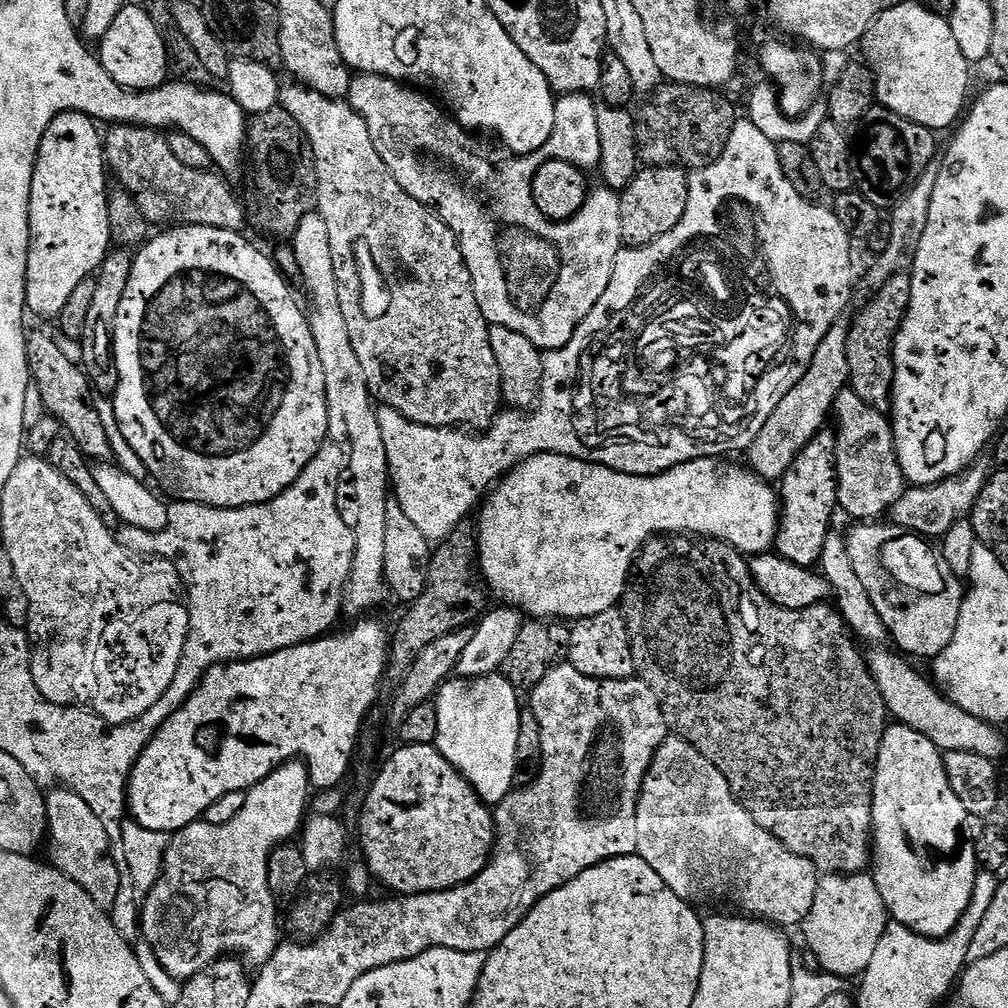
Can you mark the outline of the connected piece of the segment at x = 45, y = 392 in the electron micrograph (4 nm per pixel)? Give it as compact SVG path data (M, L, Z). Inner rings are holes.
M48 332L27 333L26 354L31 383L36 384L38 392L42 394L45 413L59 422L61 429L84 451L89 461L107 461L110 457L108 455L112 452L112 440L108 437L108 428L104 425L95 402L92 401L94 389L88 383L88 375L73 357L72 361L64 353L65 345L55 335L53 336Z

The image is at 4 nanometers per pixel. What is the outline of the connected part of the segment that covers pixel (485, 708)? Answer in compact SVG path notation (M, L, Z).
M493 674L471 678L449 678L440 685L440 690L434 697L438 710L438 738L434 747L444 755L446 762L450 762L450 766L460 771L461 776L489 806L501 804L514 788L512 783L516 769L514 750L518 750L518 722L522 707L522 701L516 696L519 696L518 689L503 674Z

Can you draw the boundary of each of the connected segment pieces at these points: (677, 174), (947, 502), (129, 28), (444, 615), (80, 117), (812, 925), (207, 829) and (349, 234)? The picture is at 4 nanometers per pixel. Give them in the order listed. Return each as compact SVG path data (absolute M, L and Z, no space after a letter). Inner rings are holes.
M641 167L636 176L619 193L620 209L622 210L622 241L629 248L645 248L654 243L662 234L667 234L677 226L686 209L687 182L689 173L683 168L650 168Z
M984 454L977 456L976 461L969 468L965 468L959 476L952 476L937 484L905 487L898 502L894 502L894 506L890 509L891 523L903 531L914 533L916 536L947 537L949 530L971 513L973 506L978 502L978 494L982 494L988 477L994 471L993 461L989 457L987 460L986 457L987 455Z
M132 2L125 3L124 9L114 18L110 30L98 41L98 59L100 65L118 82L118 86L131 88L134 92L145 92L151 88L160 88L169 79L166 42L154 26L147 7L140 8Z
M468 526L455 528L433 551L428 567L428 584L422 595L407 609L408 612L396 624L388 645L389 681L399 682L414 664L414 658L422 654L422 646L442 638L442 634L456 632L459 628L475 625L489 607L489 593L478 575L478 545L473 529Z
M67 112L66 114L62 114L58 118L54 118L54 122L50 122L50 126L40 143L40 153L36 155L36 169L34 170L34 178L32 179L30 214L28 215L28 221L30 222L30 246L28 247L28 269L26 270L26 294L24 295L24 302L27 311L31 315L33 312L34 315L41 316L44 320L55 321L59 318L62 314L62 306L66 306L66 301L70 298L70 294L74 294L74 289L83 280L95 277L96 271L100 268L100 264L108 257L109 251L114 244L112 231L110 230L110 218L108 217L110 187L108 188L109 177L106 175L104 142L102 132L99 132L96 128L99 128L97 121L93 120L91 116L84 116L81 112Z
M828 874L821 879L814 894L814 906L810 906L810 914L806 914L804 919L804 944L808 950L814 952L823 971L845 978L860 978L873 959L874 950L877 949L879 939L882 938L889 921L888 908L882 902L882 894L878 894L878 886L873 882L871 875Z
M299 758L287 760L282 766L274 769L269 776L262 778L262 782L258 782L253 788L249 788L244 793L242 810L238 810L237 816L230 822L209 825L203 822L197 822L186 826L181 832L175 833L169 839L168 849L164 851L164 865L160 871L158 882L154 886L154 890L150 890L150 894L143 897L142 904L144 904L144 913L140 916L140 924L144 927L142 938L152 947L154 954L158 958L158 962L162 964L171 976L175 976L177 980L183 982L190 979L194 974L198 974L206 966L213 964L214 961L227 957L229 954L239 954L249 965L254 964L254 966L261 966L272 957L277 944L281 943L282 928L281 925L280 928L276 925L278 905L270 892L270 885L267 882L267 862L271 856L271 852L275 848L279 848L281 845L287 845L301 831L306 819L306 813L310 808L310 791L308 792L308 788L310 789L310 781L308 779L307 763Z
M292 82L289 88L281 87L279 107L285 108L290 118L302 126L316 159L316 203L330 233L338 302L373 401L398 410L398 414L422 426L491 428L502 408L498 358L490 350L490 325L478 306L478 298L474 298L470 270L454 234L433 209L410 198L398 186L394 174L390 174L386 162L374 150L366 122L362 122L347 99L326 98L318 90Z

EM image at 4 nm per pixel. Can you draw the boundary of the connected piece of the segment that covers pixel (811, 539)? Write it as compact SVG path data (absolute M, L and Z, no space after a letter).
M825 426L790 462L790 470L778 481L780 522L776 529L774 551L794 566L816 568L822 558L822 546L833 531L832 515L838 512L838 482L836 481L836 434Z

